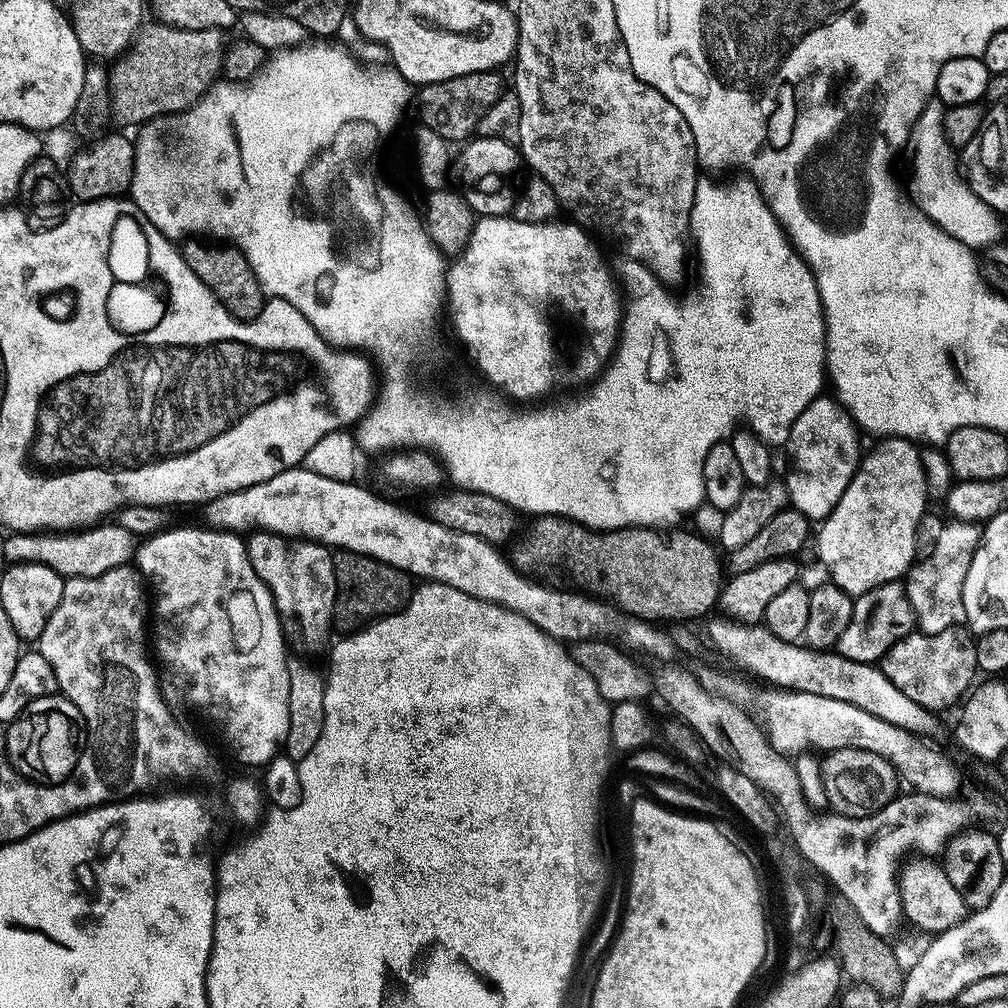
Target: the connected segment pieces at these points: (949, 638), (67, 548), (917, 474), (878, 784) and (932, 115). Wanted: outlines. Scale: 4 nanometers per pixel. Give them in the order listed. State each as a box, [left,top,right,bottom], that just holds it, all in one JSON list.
[[878,626,978,710],[4,522,134,578],[814,436,930,598],[818,746,898,817],[906,98,1001,250]]

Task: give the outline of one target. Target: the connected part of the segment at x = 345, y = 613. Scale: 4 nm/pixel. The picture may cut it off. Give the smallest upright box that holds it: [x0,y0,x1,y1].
[332,554,414,634]

